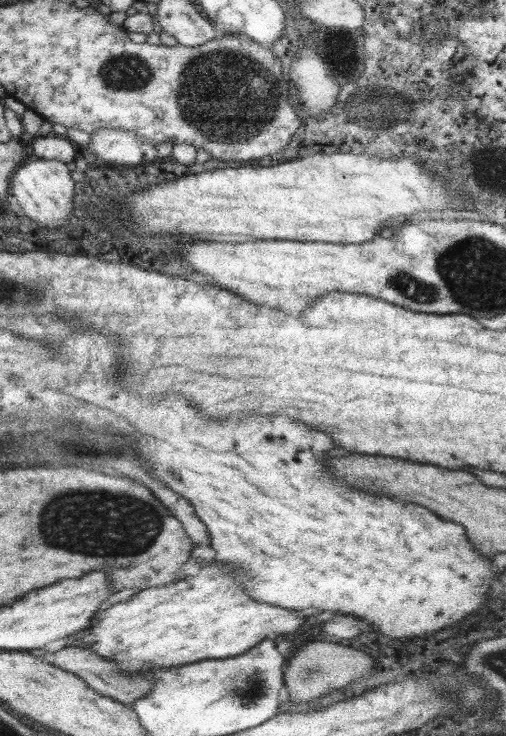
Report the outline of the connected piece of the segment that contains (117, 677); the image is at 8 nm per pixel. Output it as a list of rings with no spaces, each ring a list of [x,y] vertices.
[[[77,645],[67,646],[54,652],[54,665],[62,670],[79,676],[96,692],[120,701],[125,705],[132,705],[133,702],[136,702],[139,698],[148,696],[151,694],[155,685],[153,683],[155,680],[152,679],[152,677],[144,678],[142,676],[134,676],[133,674],[130,676],[123,674],[123,672],[119,671],[119,667],[116,667],[116,664],[111,660],[102,658],[99,654],[96,654],[89,648],[83,648]]]

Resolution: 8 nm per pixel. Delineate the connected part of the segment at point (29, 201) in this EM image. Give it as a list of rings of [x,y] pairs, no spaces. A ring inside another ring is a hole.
[[[42,158],[19,165],[11,176],[13,206],[41,228],[52,230],[57,226],[66,226],[74,208],[75,180],[71,175],[72,169],[72,166],[59,160]]]

